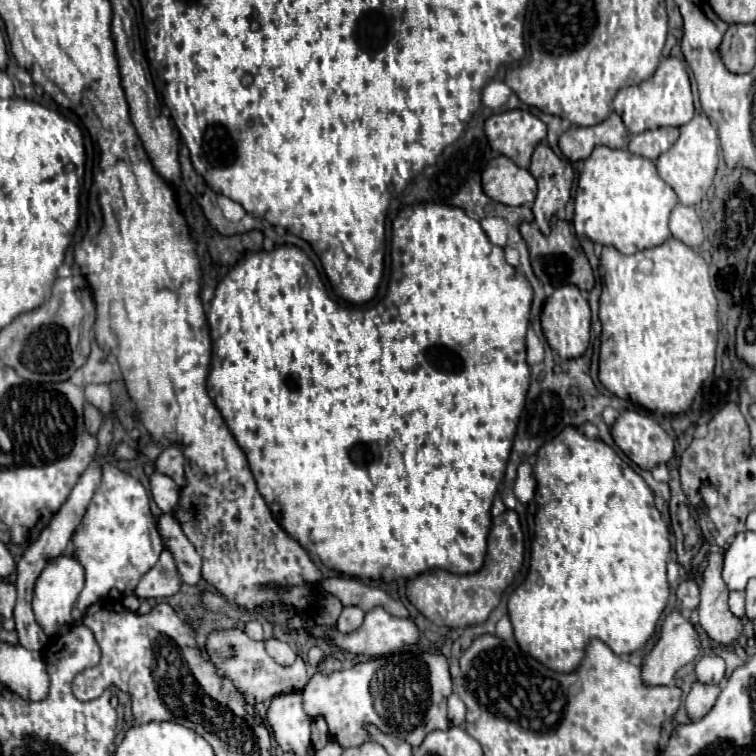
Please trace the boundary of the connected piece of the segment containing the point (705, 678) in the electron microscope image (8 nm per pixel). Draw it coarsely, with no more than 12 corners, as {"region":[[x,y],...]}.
{"region":[[708,654],[696,662],[702,684],[720,684],[724,660]]}

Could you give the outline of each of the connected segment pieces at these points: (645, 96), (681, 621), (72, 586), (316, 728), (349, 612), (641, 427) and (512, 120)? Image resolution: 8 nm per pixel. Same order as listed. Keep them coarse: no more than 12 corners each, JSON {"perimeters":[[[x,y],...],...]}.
{"perimeters":[[[664,58],[652,80],[622,88],[630,130],[682,126],[694,104],[686,66]],[[672,612],[644,656],[646,686],[672,686],[700,652],[694,624]],[[74,556],[50,560],[36,580],[32,608],[48,636],[72,624],[84,588]],[[322,716],[312,720],[312,746],[318,750],[330,740]],[[344,606],[336,626],[354,632],[364,620],[356,606]],[[634,410],[612,426],[616,446],[644,470],[666,464],[674,442]],[[506,110],[486,120],[494,152],[528,168],[546,124]]]}

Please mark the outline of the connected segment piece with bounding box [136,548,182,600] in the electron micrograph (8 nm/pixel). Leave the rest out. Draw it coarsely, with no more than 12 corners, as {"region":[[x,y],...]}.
{"region":[[168,548],[136,586],[138,598],[174,596],[182,580]]}

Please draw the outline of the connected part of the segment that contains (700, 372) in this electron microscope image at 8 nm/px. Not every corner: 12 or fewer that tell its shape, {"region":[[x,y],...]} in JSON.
{"region":[[604,246],[600,382],[682,414],[714,372],[708,264]]}

